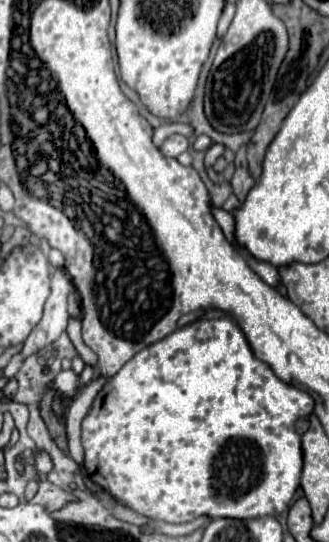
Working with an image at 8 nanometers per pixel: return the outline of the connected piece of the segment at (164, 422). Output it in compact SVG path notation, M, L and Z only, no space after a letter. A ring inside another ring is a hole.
M199 319L141 349L115 377L107 379L81 423L85 469L117 501L151 519L187 523L201 515L211 519L275 517L289 509L299 487L303 453L295 421L311 415L313 405L305 391L277 379L271 367L253 355L231 319Z

